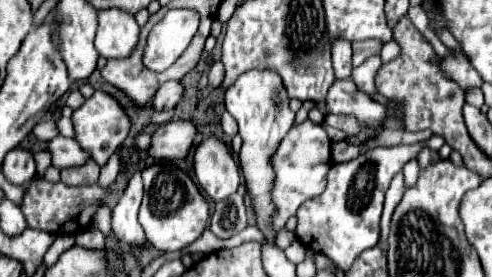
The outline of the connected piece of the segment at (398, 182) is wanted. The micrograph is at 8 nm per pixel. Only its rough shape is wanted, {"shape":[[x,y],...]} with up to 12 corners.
{"shape":[[404,174],[392,178],[386,192],[382,214],[382,242],[386,250],[386,234],[390,232],[390,218],[404,194]]}

